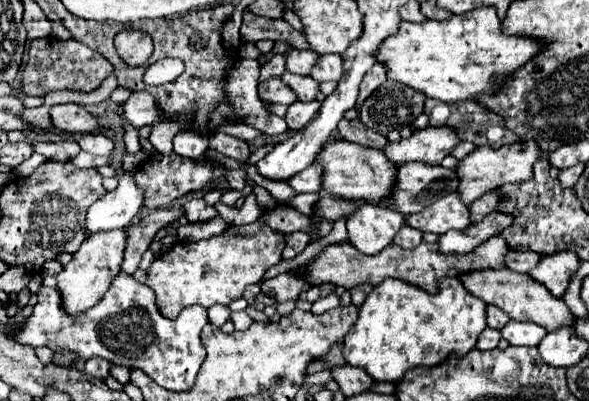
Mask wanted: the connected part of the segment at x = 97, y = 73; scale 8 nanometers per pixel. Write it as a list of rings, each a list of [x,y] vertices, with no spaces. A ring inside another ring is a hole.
[[[53,36],[37,38],[31,42],[29,48],[29,62],[23,68],[23,92],[29,96],[45,96],[53,90],[77,90],[77,92],[91,92],[95,90],[109,74],[113,66],[99,56],[99,52],[87,48],[85,44],[69,38],[59,40]]]

